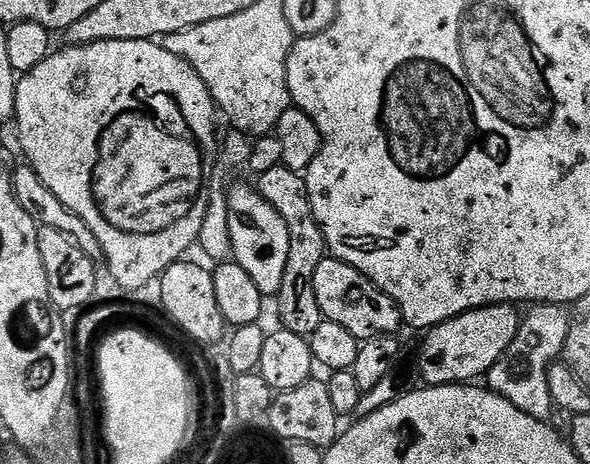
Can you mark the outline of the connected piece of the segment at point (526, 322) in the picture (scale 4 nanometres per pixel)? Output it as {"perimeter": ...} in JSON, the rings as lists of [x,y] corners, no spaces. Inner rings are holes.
{"perimeter":[[[538,304],[529,307],[523,313],[514,342],[510,342],[506,354],[502,354],[502,358],[498,358],[498,362],[494,362],[494,366],[489,370],[486,377],[487,387],[502,398],[514,402],[514,406],[518,406],[518,410],[522,410],[522,414],[530,414],[530,418],[535,420],[551,421],[553,419],[551,416],[552,412],[554,413],[554,405],[550,394],[550,386],[548,385],[548,368],[561,359],[564,343],[566,342],[566,334],[569,330],[570,312],[565,305]]]}

